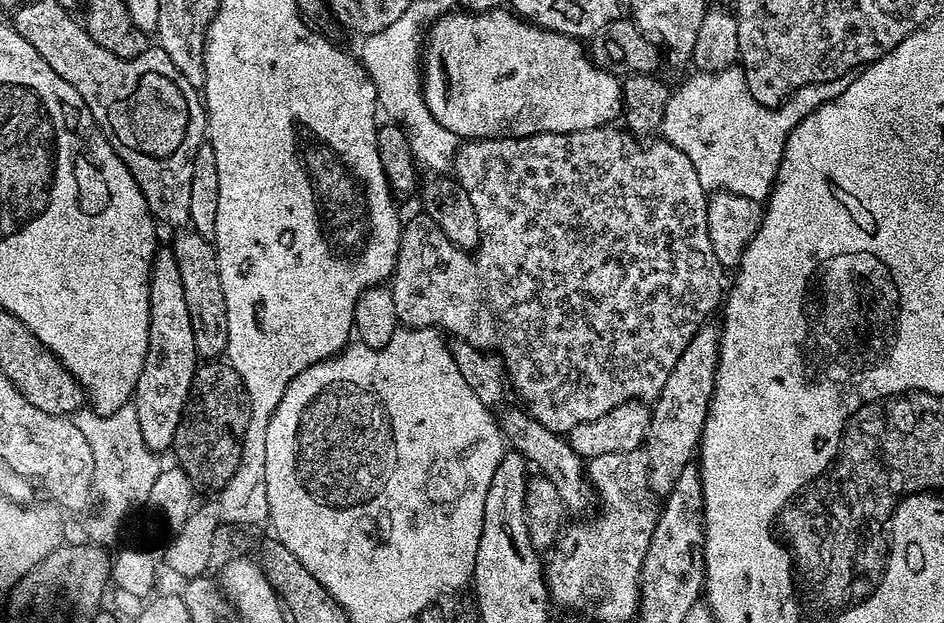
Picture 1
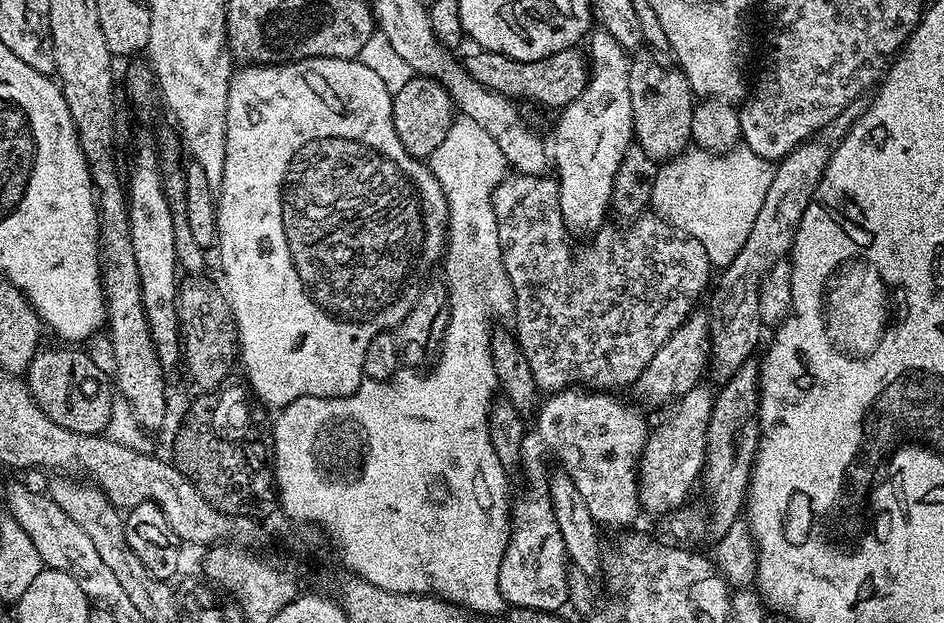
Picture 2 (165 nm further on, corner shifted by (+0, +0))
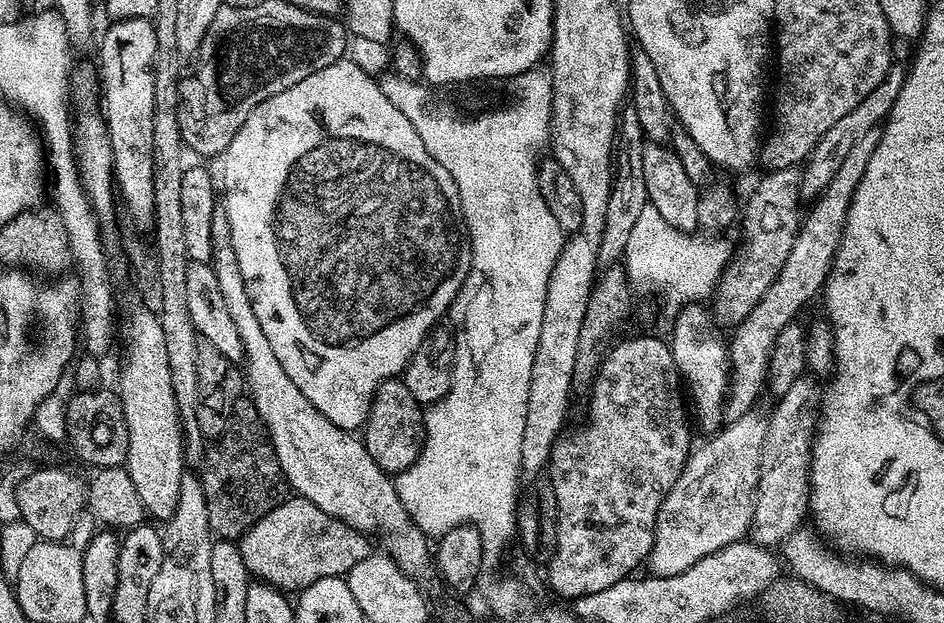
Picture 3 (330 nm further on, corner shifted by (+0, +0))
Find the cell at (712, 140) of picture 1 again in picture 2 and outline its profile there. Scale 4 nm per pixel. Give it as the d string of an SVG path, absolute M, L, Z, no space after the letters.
M692 146L657 167L650 208L677 233L700 243L712 265L727 266L734 262L738 250L742 250L746 238L750 238L750 230L754 230L754 218L758 218L758 210L762 210L762 201L766 198L766 190L770 190L773 171L773 161L758 158L747 150L717 154Z

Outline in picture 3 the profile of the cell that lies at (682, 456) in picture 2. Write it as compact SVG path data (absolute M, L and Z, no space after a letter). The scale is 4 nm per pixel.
M879 127L866 130L850 151L846 158L838 165L838 171L834 178L825 186L823 192L811 201L812 209L807 209L803 217L800 233L796 235L794 246L790 250L790 258L786 258L786 266L774 278L774 282L762 294L758 306L749 314L741 324L731 329L732 341L727 341L728 366L730 369L730 387L727 391L726 403L723 406L723 419L725 421L742 418L742 414L753 411L757 407L756 399L766 388L768 376L768 359L770 350L774 350L774 344L778 334L787 324L793 323L796 316L804 308L807 300L817 299L818 293L823 289L824 279L832 268L832 259L840 245L840 239L844 233L846 214L850 210L850 202L854 198L854 190L858 190L858 182L862 182L862 176L866 174L866 166L878 150L881 129Z

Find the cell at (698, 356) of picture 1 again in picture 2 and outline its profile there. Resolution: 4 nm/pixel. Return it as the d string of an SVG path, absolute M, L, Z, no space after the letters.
M816 143L800 144L775 165L770 190L766 190L762 210L758 210L758 218L754 218L754 230L750 230L750 238L746 238L734 262L730 262L721 271L724 273L721 274L720 281L717 284L715 281L711 289L710 376L712 372L717 382L728 381L742 366L742 362L753 359L752 351L760 344L762 325L758 314L758 298L762 274L771 273L775 269L772 267L783 256L785 259L791 253L802 214L806 214L806 206L810 206L812 195L828 165L829 145Z

